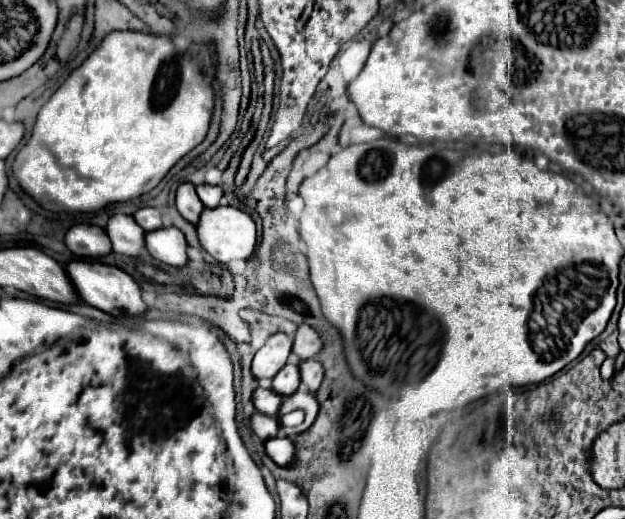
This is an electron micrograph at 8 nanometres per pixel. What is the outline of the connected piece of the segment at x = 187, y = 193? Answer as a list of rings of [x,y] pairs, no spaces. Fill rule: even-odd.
[[[182,183],[176,191],[176,209],[180,211],[180,215],[190,221],[192,225],[196,225],[204,205],[202,201],[198,199],[196,191],[194,191],[194,185],[192,183]]]

